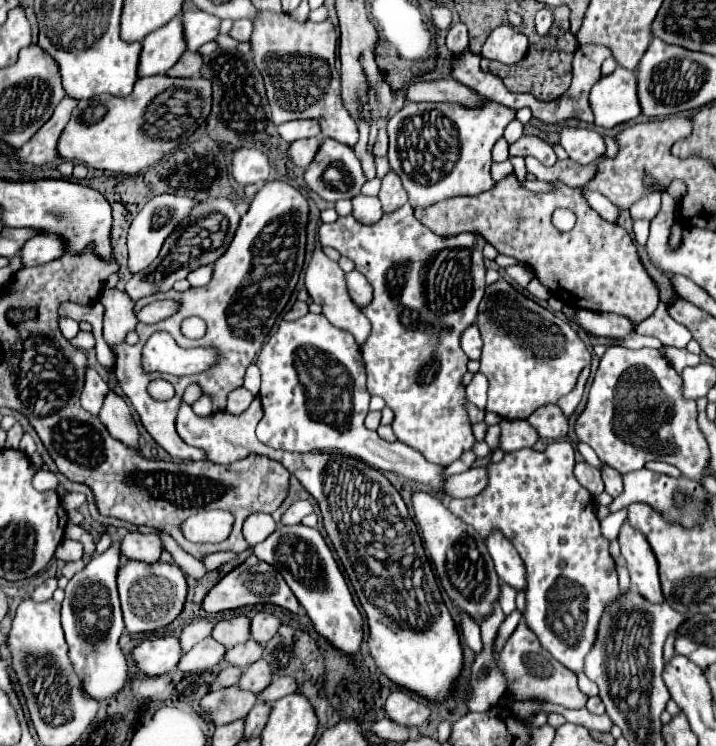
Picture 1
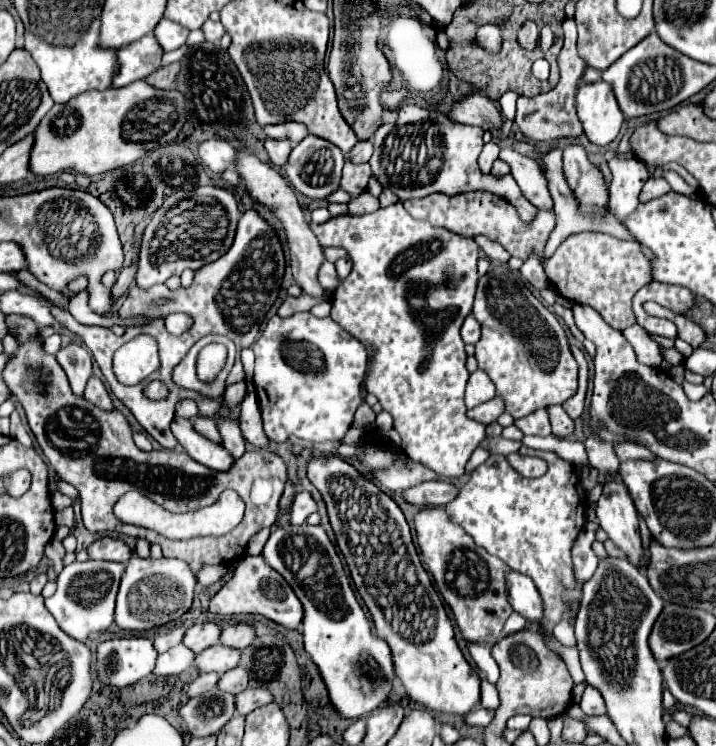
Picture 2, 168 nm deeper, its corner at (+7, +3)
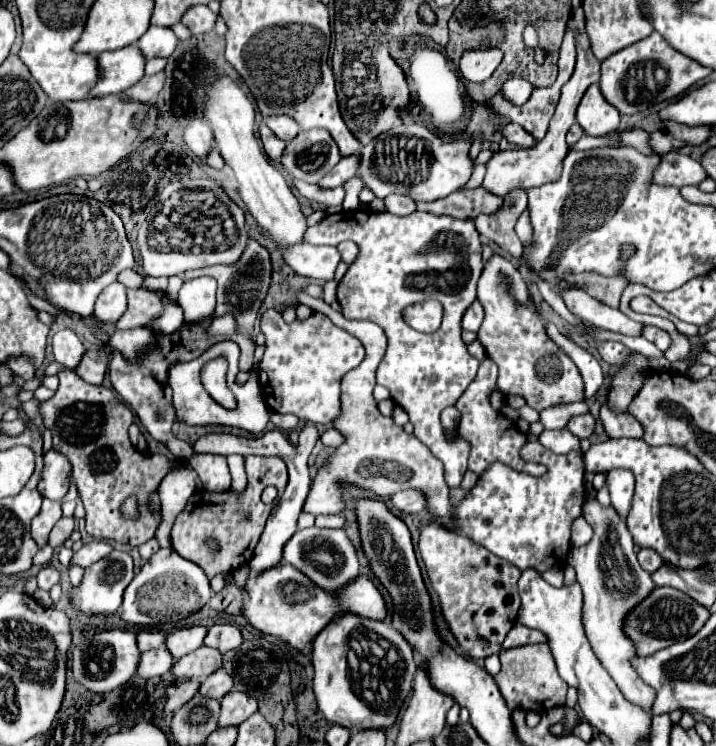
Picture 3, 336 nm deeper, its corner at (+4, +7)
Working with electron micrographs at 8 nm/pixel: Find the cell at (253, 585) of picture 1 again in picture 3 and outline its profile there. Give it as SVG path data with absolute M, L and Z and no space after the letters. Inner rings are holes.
M281 564L273 570L265 570L265 574L249 576L243 614L259 632L279 638L297 652L305 652L307 648L311 648L315 636L335 618L343 614L353 614L369 620L385 620L387 604L381 590L377 588L377 582L367 574L359 574L337 594L333 594L313 584L303 572L293 570L291 564Z

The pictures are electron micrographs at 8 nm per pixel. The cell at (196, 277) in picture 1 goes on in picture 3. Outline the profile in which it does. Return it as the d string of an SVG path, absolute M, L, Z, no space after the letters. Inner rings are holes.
M209 276L189 280L179 290L179 306L185 310L185 322L203 322L215 314L215 282Z

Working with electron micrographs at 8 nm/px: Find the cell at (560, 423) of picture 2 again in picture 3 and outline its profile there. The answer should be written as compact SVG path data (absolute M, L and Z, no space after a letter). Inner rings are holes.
M591 414L571 418L567 430L573 432L575 436L579 436L579 438L589 438L593 434L593 430L595 430L595 418Z

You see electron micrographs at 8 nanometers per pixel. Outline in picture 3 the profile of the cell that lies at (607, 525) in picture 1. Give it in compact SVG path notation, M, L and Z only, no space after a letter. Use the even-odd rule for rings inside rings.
M587 498L583 504L583 518L591 524L593 538L589 544L581 548L571 548L567 562L575 568L577 582L583 588L585 634L599 662L615 680L625 698L629 698L629 702L639 704L643 710L649 712L655 694L651 686L645 686L645 682L637 678L637 672L629 662L629 658L635 658L635 650L633 642L629 642L629 638L625 638L623 634L623 616L633 606L637 606L637 602L645 598L645 594L649 594L649 590L653 590L655 584L651 580L651 574L639 566L637 556L633 552L633 538L625 526L625 520L615 512L613 506L603 508L597 498Z

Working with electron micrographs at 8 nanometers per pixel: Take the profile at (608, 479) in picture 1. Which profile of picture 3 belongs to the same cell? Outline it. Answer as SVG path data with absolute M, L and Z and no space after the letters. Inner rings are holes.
M613 468L609 472L611 504L621 514L621 518L625 518L625 514L629 512L631 498L633 498L633 490L635 490L635 478L633 478L633 472L631 470Z

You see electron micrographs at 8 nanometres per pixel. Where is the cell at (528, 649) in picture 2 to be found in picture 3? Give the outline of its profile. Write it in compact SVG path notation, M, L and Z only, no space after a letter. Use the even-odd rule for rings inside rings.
M527 644L511 650L503 650L499 654L501 658L501 672L495 676L495 682L505 696L509 708L521 708L521 710L535 710L539 714L565 704L567 694L567 682L557 672L551 648L547 644Z

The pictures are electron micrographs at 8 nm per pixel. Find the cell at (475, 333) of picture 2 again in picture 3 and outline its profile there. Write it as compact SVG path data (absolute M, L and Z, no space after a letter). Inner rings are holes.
M475 300L463 314L463 320L461 320L461 326L463 330L471 330L471 332L477 332L479 326L483 322L483 306L479 304L479 300Z

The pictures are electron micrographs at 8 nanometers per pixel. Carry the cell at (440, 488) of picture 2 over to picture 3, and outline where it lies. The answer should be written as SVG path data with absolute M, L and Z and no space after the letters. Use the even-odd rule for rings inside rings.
M405 490L405 492L397 492L391 496L391 502L395 504L397 510L407 512L407 514L417 514L423 510L425 506L425 498L421 498L421 494L413 492L413 490Z

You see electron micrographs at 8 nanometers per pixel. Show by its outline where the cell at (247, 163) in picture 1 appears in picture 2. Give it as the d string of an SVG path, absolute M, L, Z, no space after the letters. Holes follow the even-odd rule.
M204 140L198 146L198 156L200 160L216 174L222 174L226 170L234 170L236 168L236 160L238 160L238 150L226 142L226 140Z

